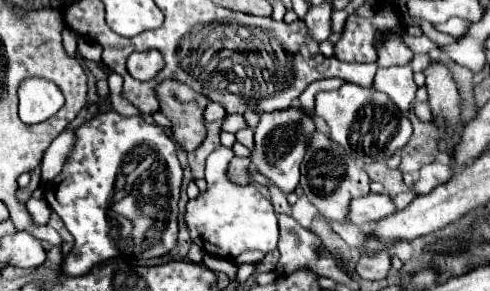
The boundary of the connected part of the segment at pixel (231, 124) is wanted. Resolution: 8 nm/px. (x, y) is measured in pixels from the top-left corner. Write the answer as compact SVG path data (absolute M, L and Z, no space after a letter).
M230 114L230 116L224 118L224 124L222 124L224 132L238 132L242 128L248 128L248 124L246 124L242 114Z

